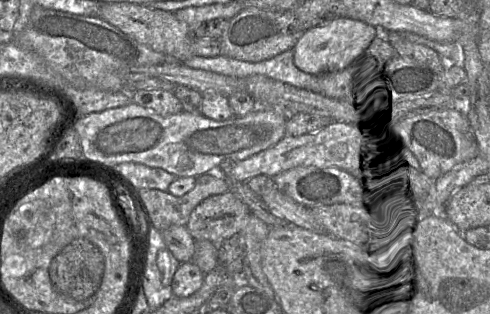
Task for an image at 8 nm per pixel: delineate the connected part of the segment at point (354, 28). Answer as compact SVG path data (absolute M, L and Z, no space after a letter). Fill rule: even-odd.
M337 17L304 32L295 43L295 66L309 74L336 71L358 60L377 36L375 27L349 17Z

